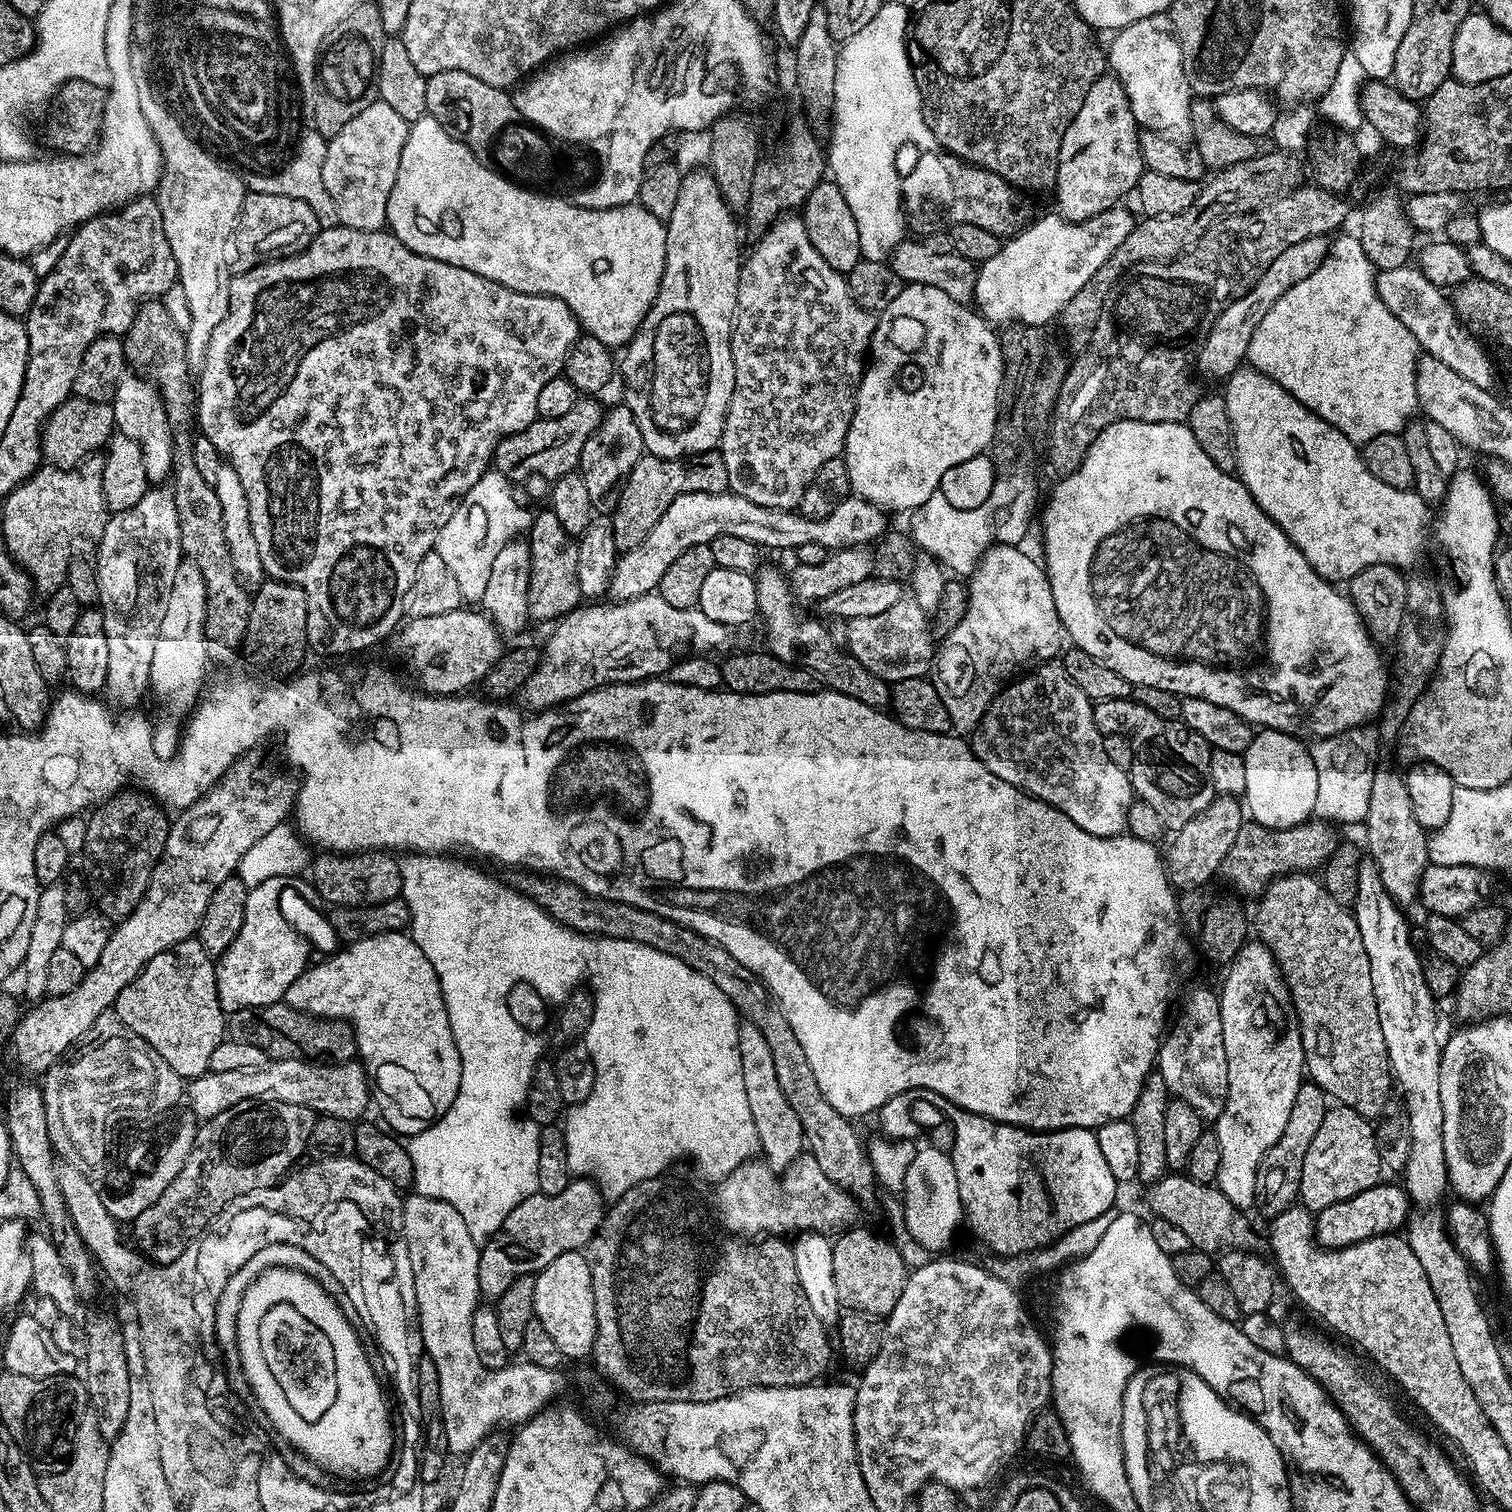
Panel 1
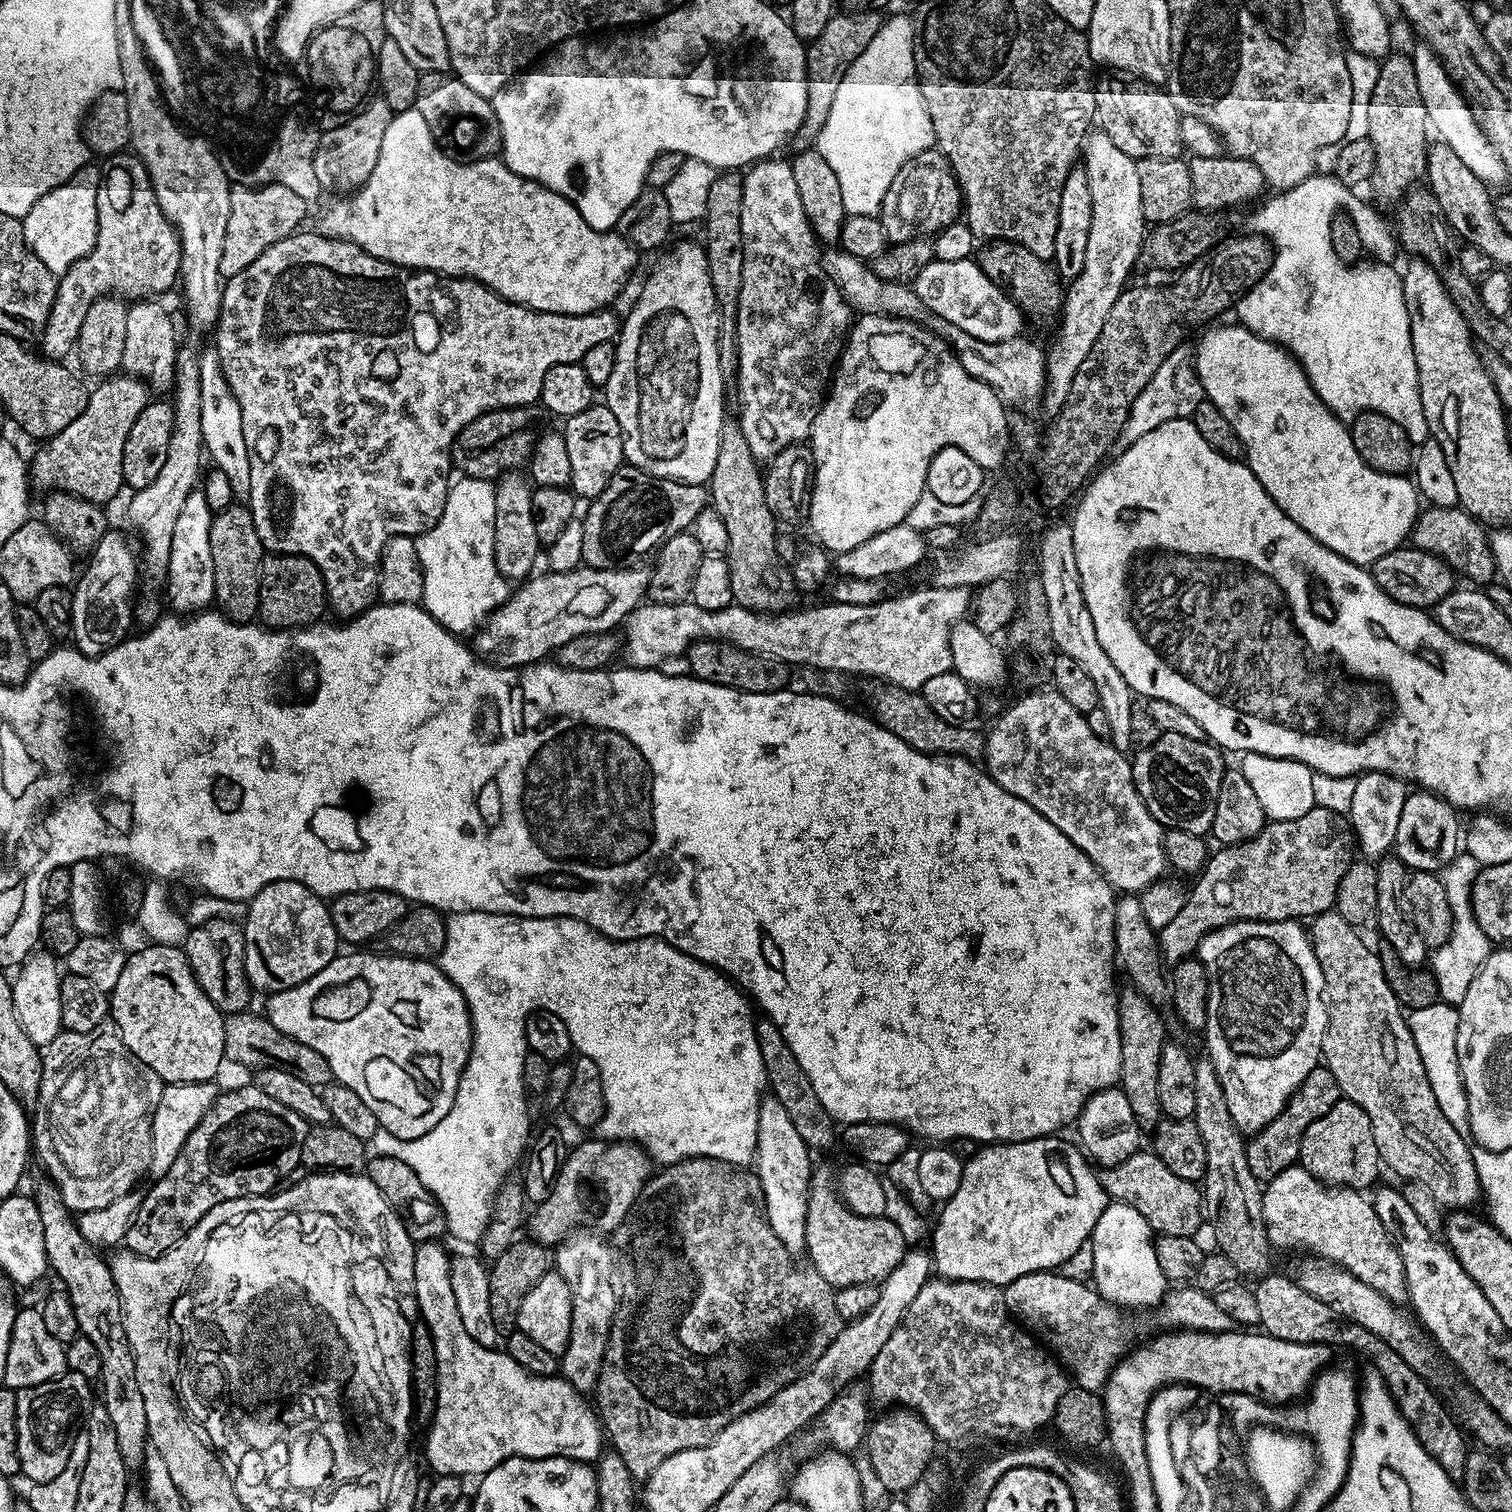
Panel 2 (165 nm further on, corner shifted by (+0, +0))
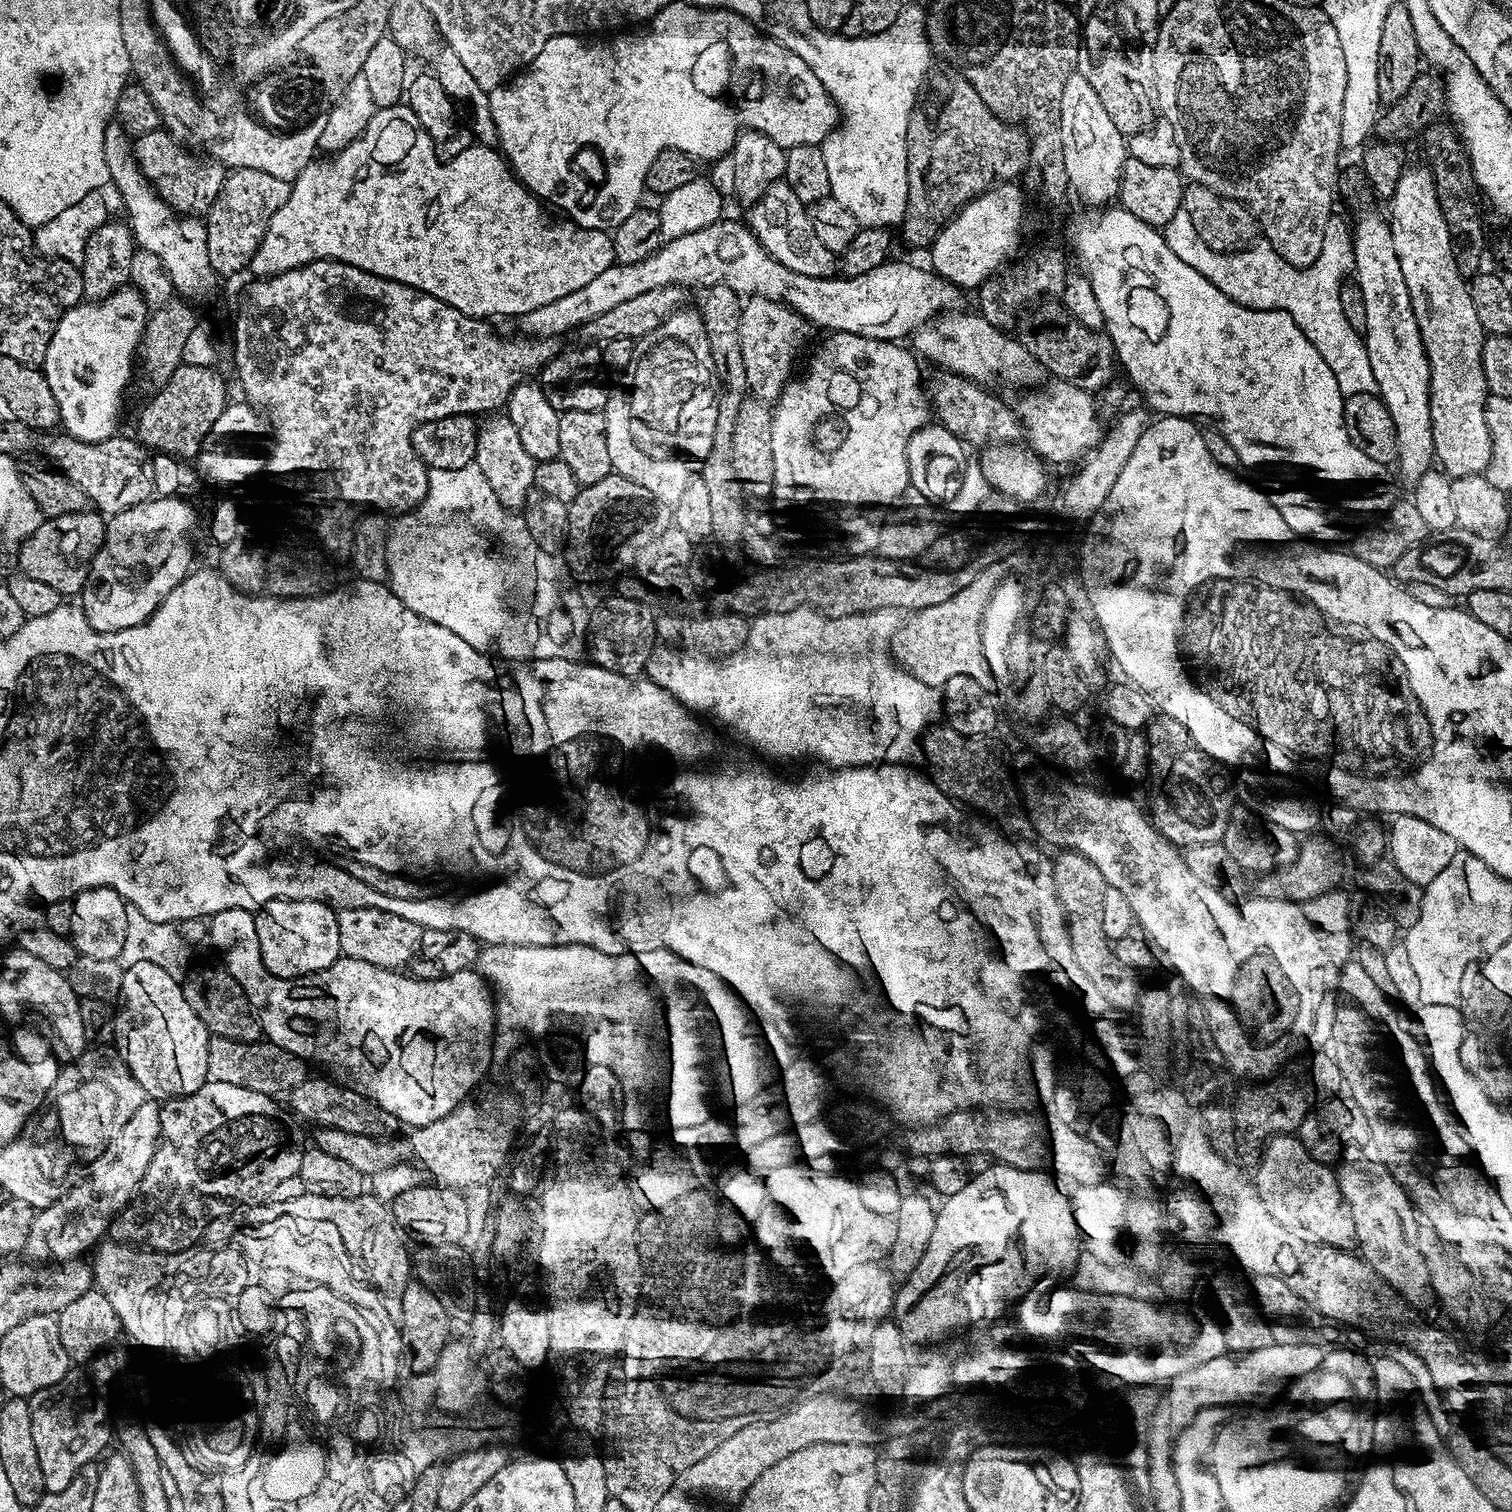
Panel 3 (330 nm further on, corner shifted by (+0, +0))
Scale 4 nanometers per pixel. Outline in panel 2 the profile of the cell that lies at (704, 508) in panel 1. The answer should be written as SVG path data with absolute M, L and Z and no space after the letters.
M581 566L570 570L569 572L554 572L551 570L545 571L545 576L539 576L539 574L533 575L531 578L525 579L523 583L519 585L520 588L509 595L506 603L501 604L500 607L495 608L492 611L492 615L479 625L478 631L471 637L471 647L474 649L479 659L493 665L503 666L506 668L523 668L525 664L535 664L543 661L545 658L551 657L555 649L561 648L566 642L570 642L570 638L578 638L579 636L585 636L586 634L594 634L595 632L612 632L619 629L623 625L624 621L628 619L628 615L640 607L642 601L648 594L648 578L650 575L649 569L645 568L632 568L636 566L621 566L619 568L589 568L587 566Z

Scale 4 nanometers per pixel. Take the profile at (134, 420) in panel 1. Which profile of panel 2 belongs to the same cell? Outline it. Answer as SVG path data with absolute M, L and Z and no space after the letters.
M156 298L137 300L126 314L126 350L122 350L122 368L150 385L156 394L168 394L176 383L176 324Z

